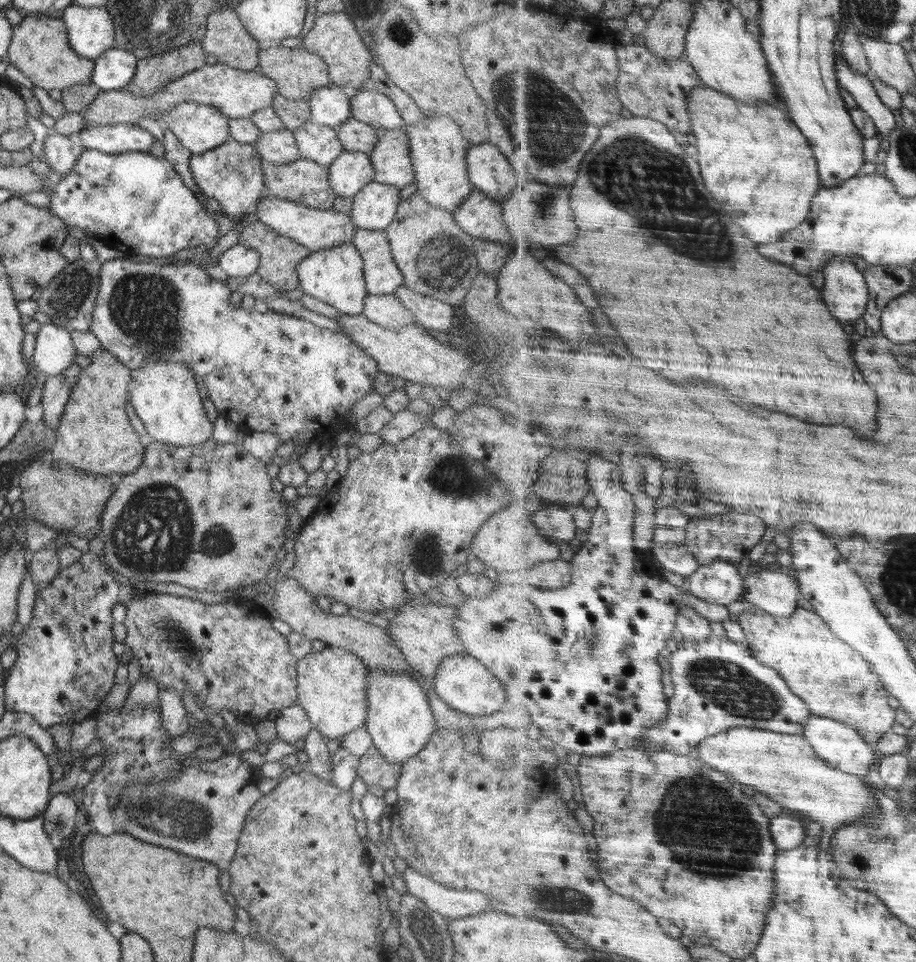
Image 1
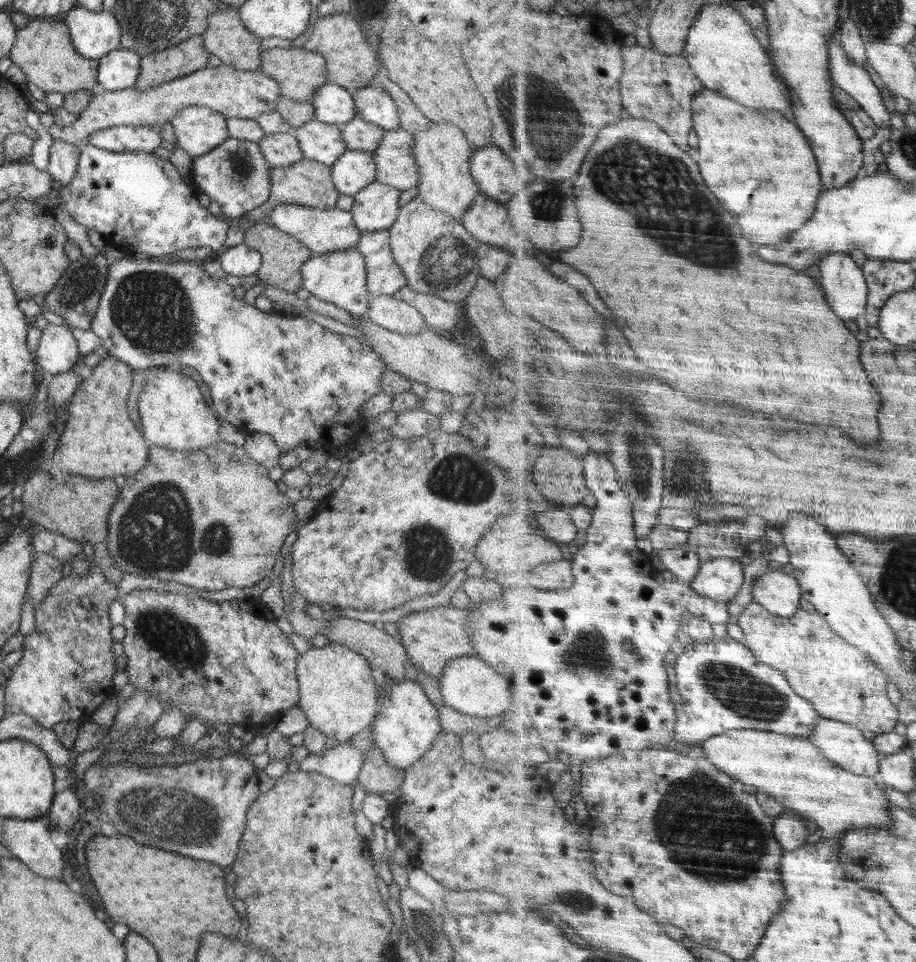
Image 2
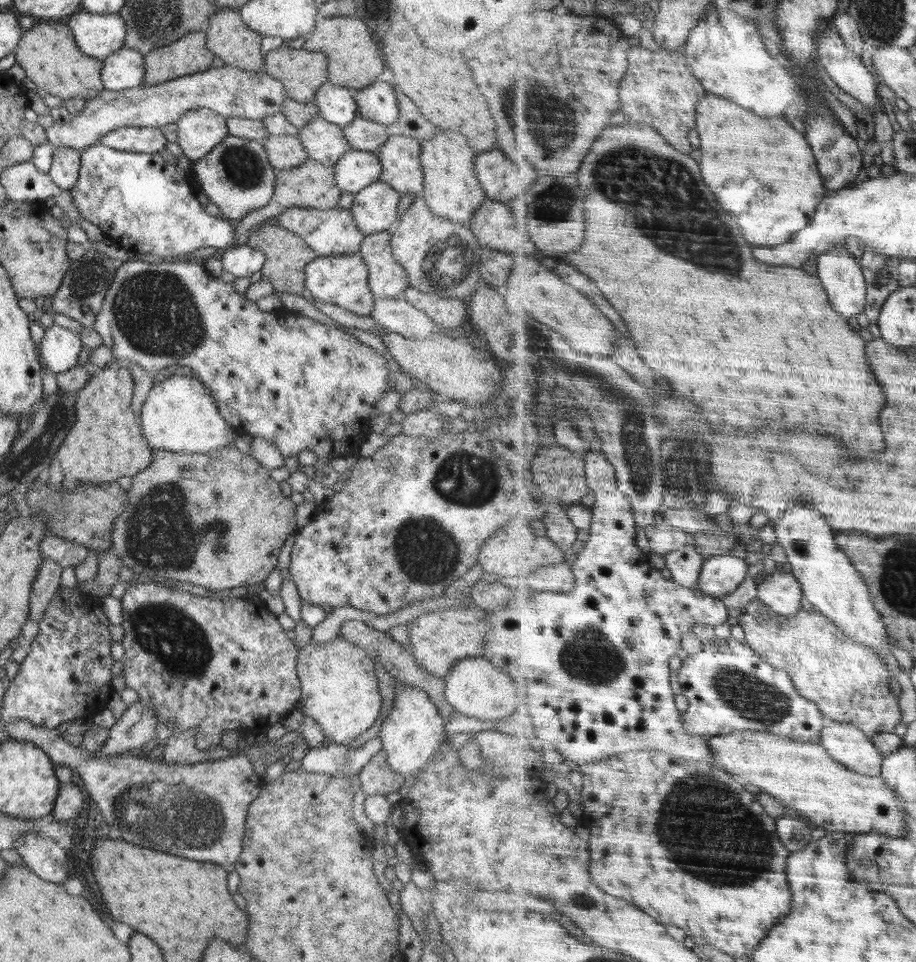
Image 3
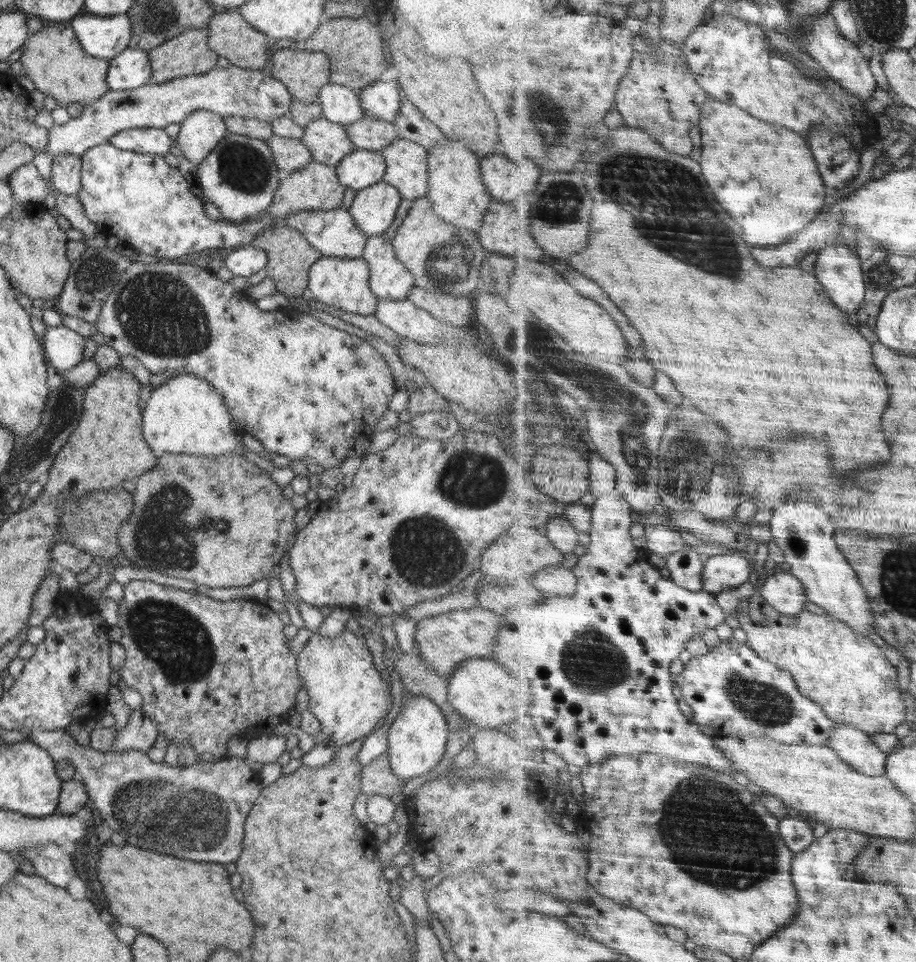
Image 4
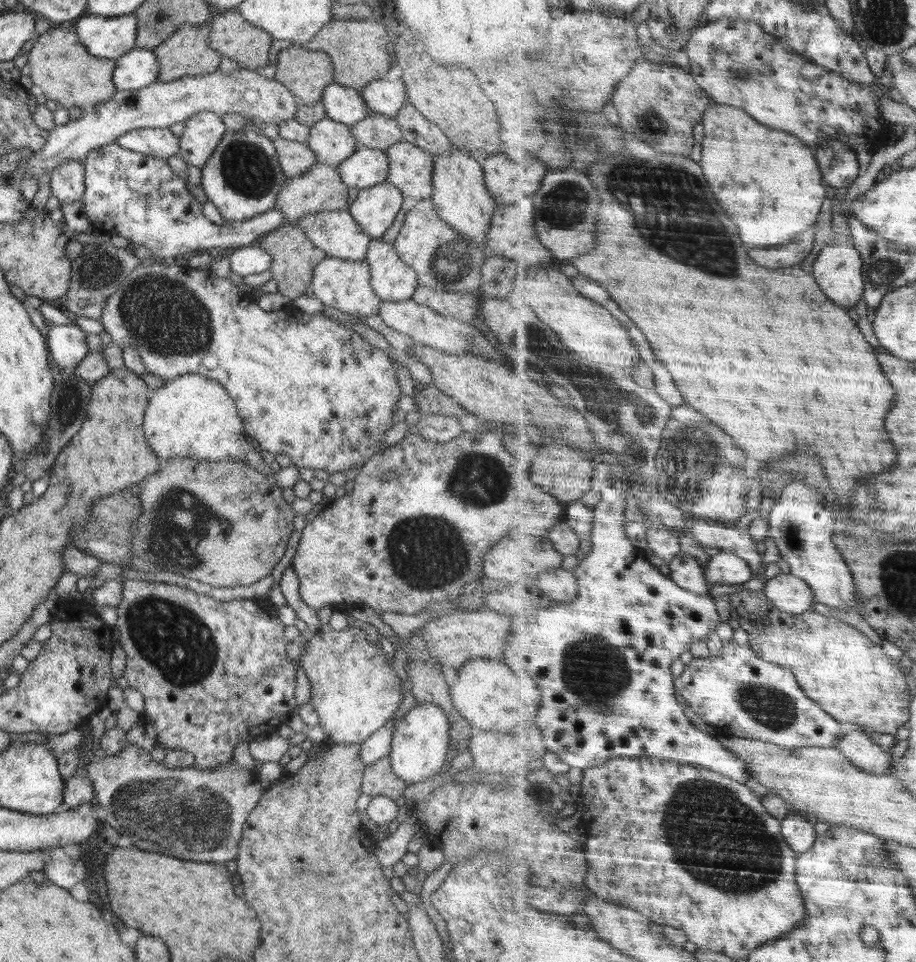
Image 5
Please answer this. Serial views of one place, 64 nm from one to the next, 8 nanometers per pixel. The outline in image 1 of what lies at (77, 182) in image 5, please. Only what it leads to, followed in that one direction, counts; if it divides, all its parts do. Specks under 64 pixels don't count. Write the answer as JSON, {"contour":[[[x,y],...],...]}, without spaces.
{"contour":[[[50,131],[43,141],[44,157],[50,170],[58,176],[68,176],[83,152],[81,144],[70,136]]]}

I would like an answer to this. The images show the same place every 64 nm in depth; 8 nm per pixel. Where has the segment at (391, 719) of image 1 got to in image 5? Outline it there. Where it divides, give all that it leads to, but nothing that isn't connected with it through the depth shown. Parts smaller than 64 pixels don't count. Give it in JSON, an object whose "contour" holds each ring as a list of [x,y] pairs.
{"contour":[[[430,702],[418,703],[394,726],[389,754],[394,774],[408,784],[424,782],[436,774],[445,775],[441,770],[450,752],[449,730],[450,721],[441,708]]]}

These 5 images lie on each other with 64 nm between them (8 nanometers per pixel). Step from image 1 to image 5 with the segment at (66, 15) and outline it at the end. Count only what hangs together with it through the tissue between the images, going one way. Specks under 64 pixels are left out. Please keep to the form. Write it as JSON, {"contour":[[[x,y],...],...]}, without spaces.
{"contour":[[[85,13],[73,28],[80,42],[88,49],[92,56],[116,60],[128,50],[136,49],[136,34],[138,34],[138,20],[133,14],[118,17],[100,17]]]}

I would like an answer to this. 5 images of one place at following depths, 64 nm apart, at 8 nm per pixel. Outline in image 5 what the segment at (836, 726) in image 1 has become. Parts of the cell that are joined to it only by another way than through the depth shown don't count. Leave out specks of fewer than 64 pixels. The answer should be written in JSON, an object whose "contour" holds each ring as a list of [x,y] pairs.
{"contour":[[[862,728],[844,734],[838,748],[856,765],[872,774],[883,775],[892,769],[893,753],[887,751],[880,743],[874,742]]]}

